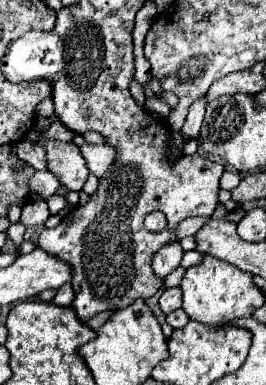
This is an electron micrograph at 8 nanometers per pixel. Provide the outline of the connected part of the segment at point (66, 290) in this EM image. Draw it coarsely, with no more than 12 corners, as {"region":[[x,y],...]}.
{"region":[[69,283],[57,289],[53,303],[69,307],[75,293]]}

